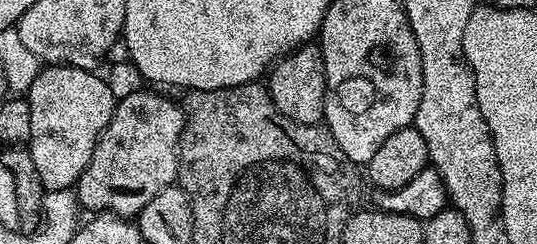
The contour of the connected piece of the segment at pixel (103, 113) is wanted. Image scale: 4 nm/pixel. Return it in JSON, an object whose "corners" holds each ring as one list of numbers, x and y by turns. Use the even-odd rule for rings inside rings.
{"corners":[[45,65,40,68,38,75,34,79,34,83,28,89,27,98,31,105,31,138,29,138,27,144,27,150,31,161,35,161,35,173,39,173,39,181,41,182,42,188,46,192,51,191,68,191,76,188,79,177,87,169,87,165,91,161,93,156,93,150,97,144,97,138,103,133,105,126,111,121,113,116,113,109,115,106,115,100,111,93,111,89,108,88,106,80,102,78,96,70,84,71,81,68,75,68,70,66,60,65]]}

